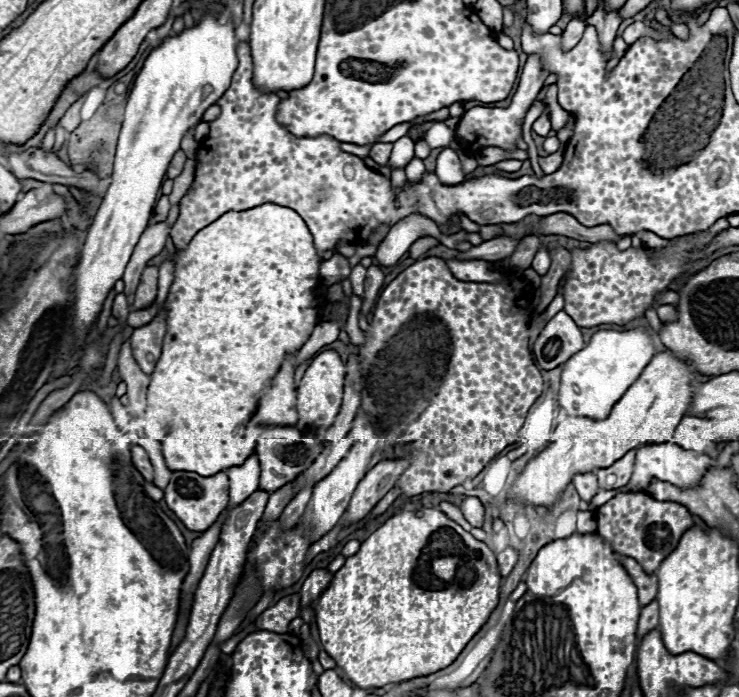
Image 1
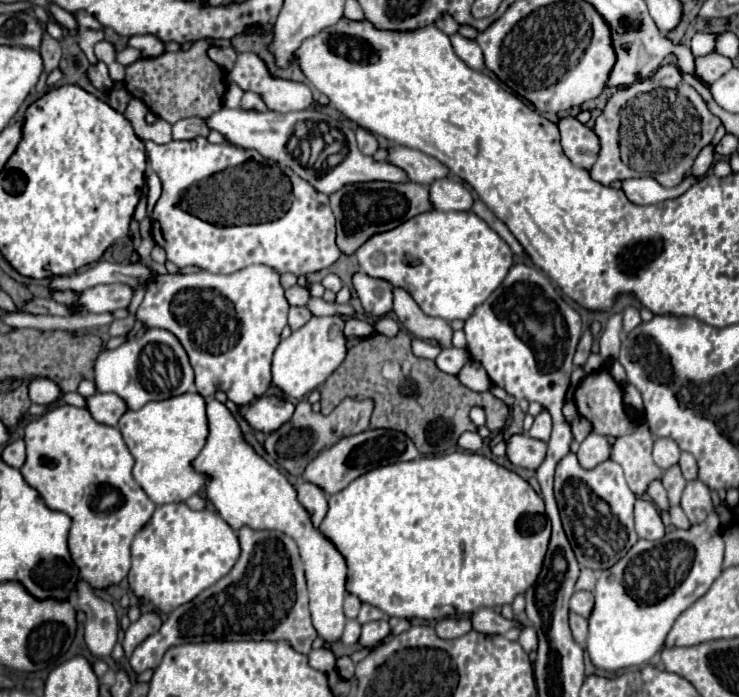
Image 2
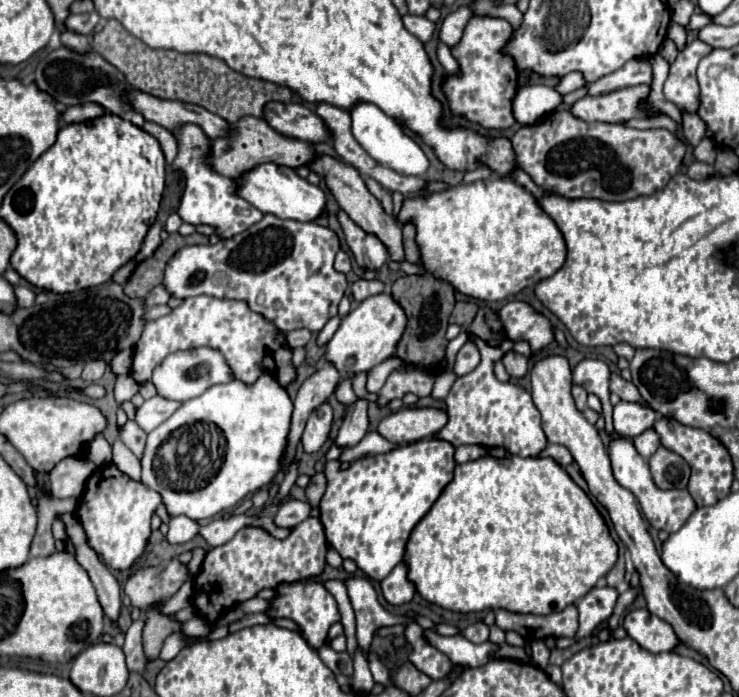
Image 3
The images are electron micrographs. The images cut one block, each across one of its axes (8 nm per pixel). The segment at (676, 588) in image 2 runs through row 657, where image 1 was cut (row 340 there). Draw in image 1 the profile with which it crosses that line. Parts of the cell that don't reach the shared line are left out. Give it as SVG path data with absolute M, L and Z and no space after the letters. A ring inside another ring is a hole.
M646 328L618 330L598 330L592 334L584 350L576 352L564 366L562 384L558 394L558 404L570 416L586 416L594 420L604 420L612 406L624 396L628 386L636 382L644 366L656 354L656 346Z

